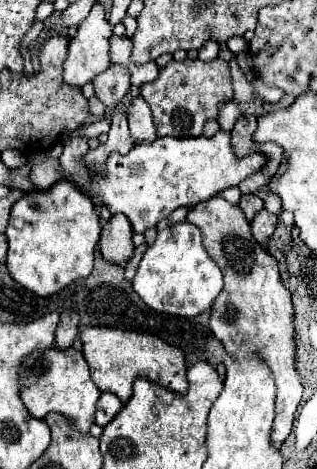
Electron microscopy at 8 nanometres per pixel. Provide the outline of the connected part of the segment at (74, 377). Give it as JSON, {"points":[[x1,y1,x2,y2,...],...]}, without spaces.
{"points":[[44,349,38,353,32,353,24,359,22,365,22,401,30,409,30,415,42,419,50,411,62,413,68,417,74,427,80,433,88,433,94,425,94,413,96,413,96,401,102,395,102,391,94,385,90,377,88,363,84,355,76,349]]}

